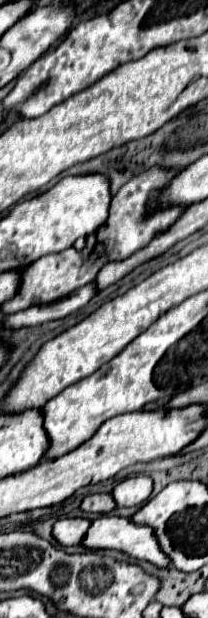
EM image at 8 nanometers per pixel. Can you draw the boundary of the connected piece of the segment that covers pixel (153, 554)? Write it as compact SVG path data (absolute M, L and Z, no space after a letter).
M107 515L95 519L81 545L87 549L115 549L157 567L169 565L169 559L159 549L155 533L149 527L135 525L123 517Z

